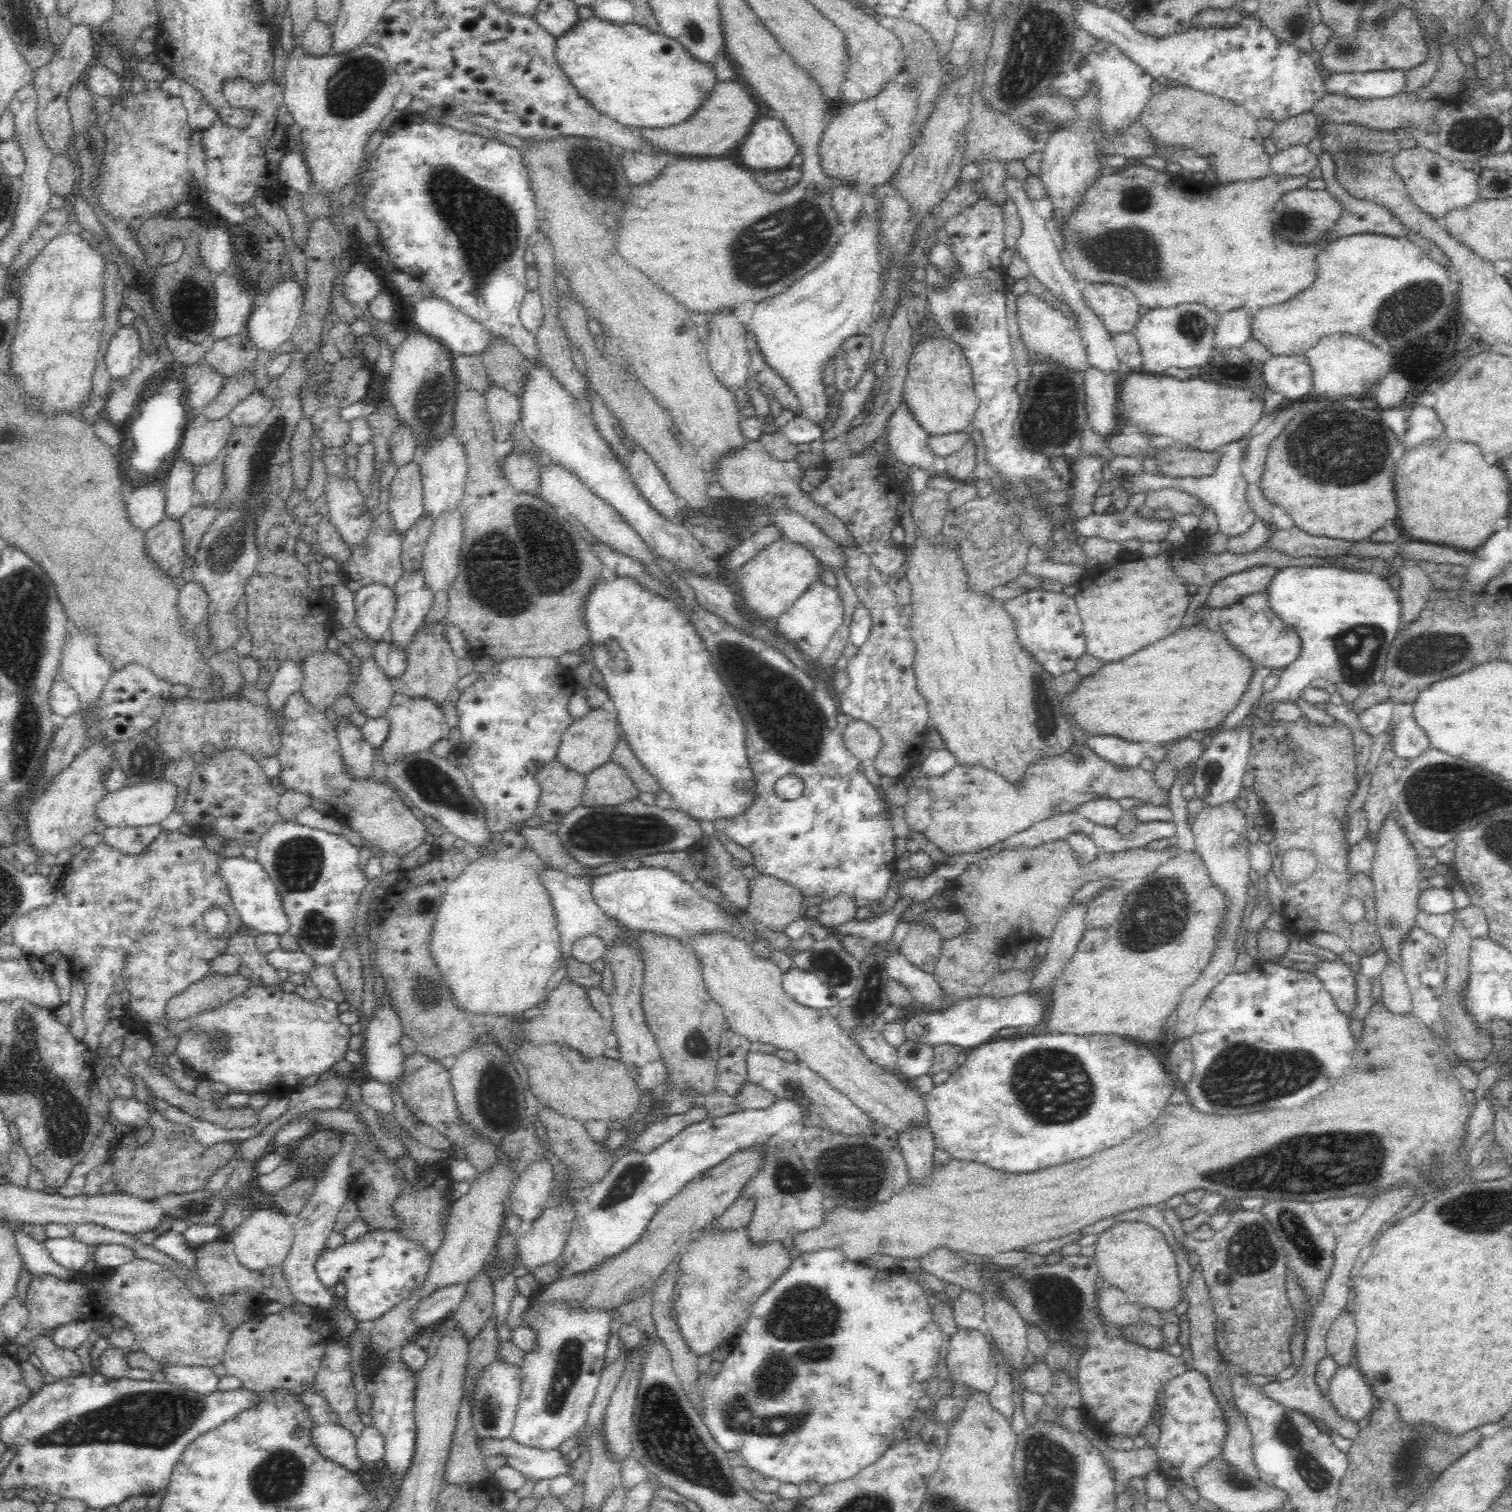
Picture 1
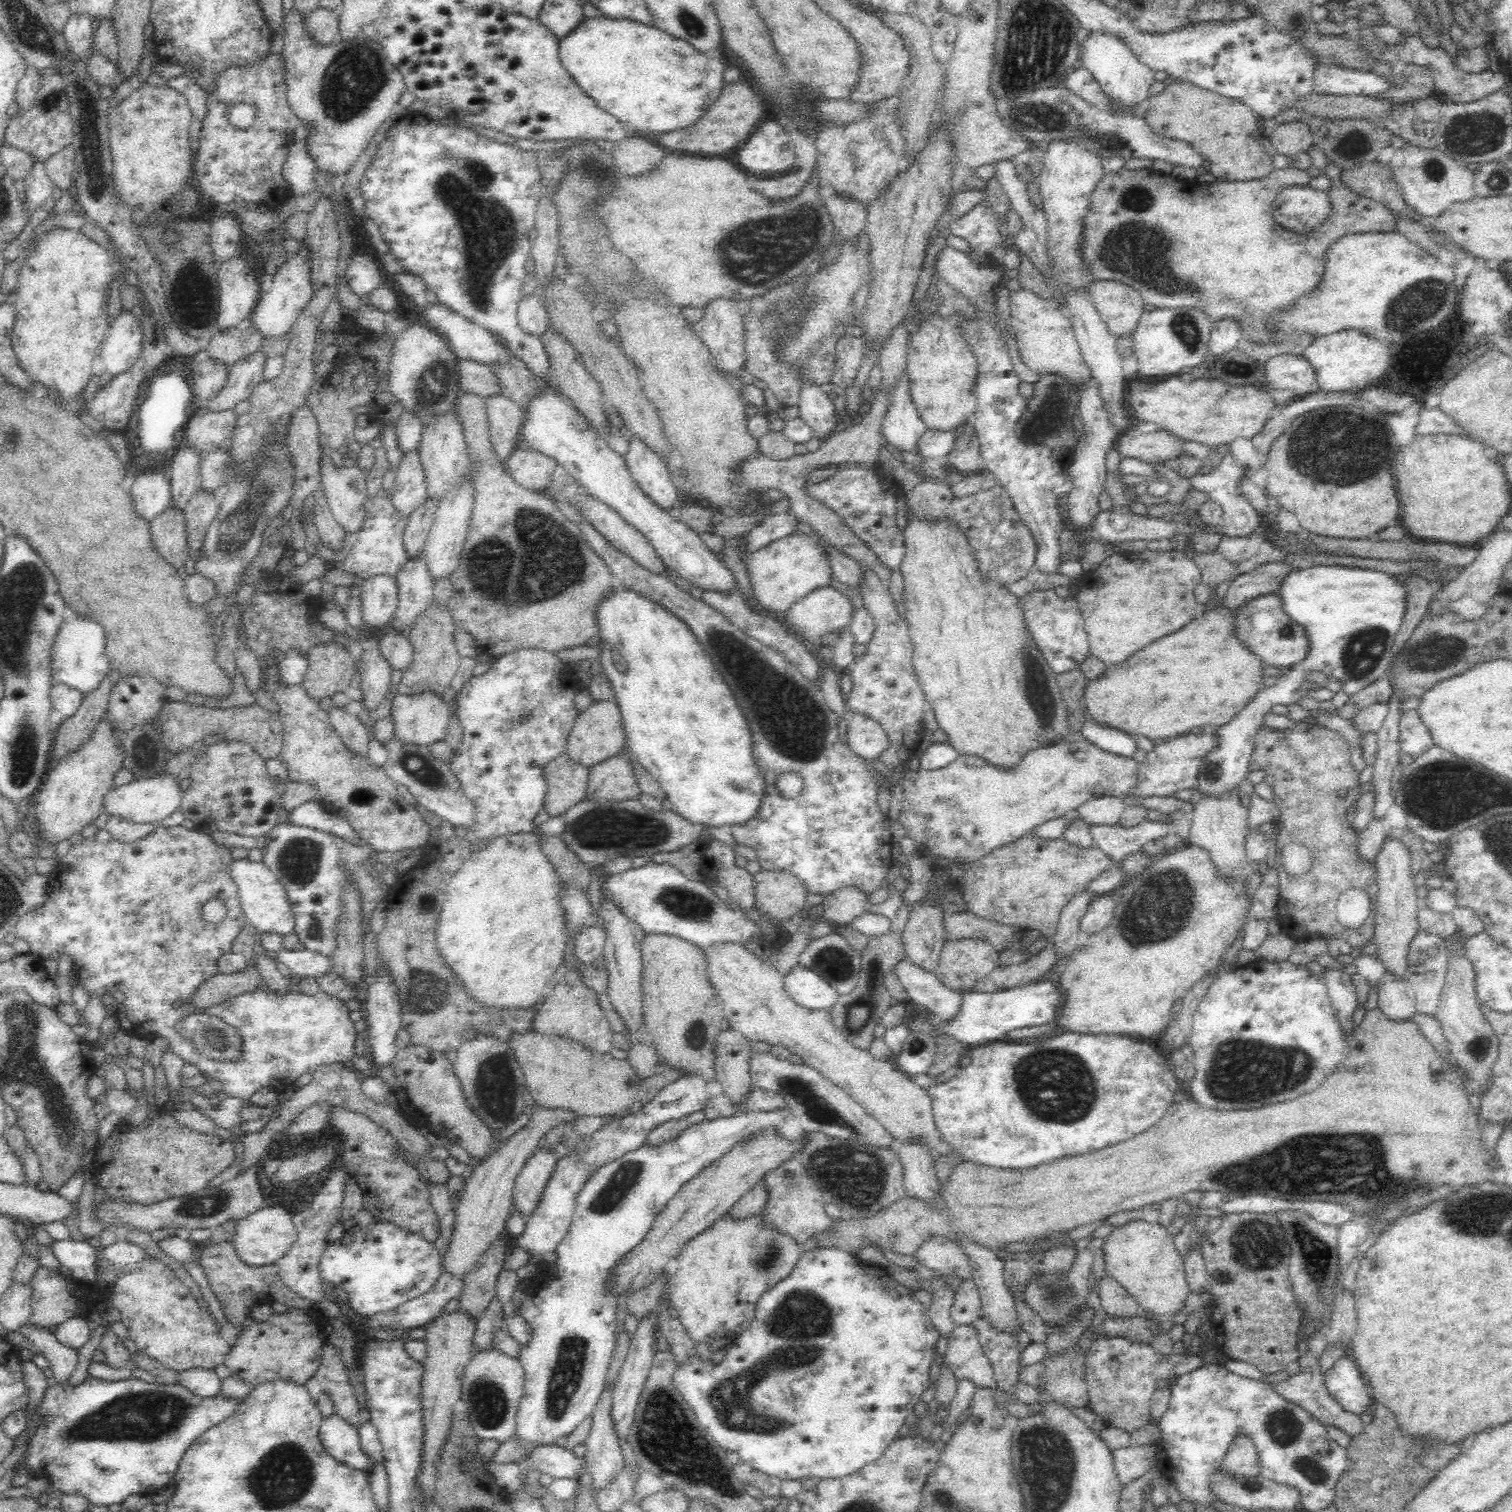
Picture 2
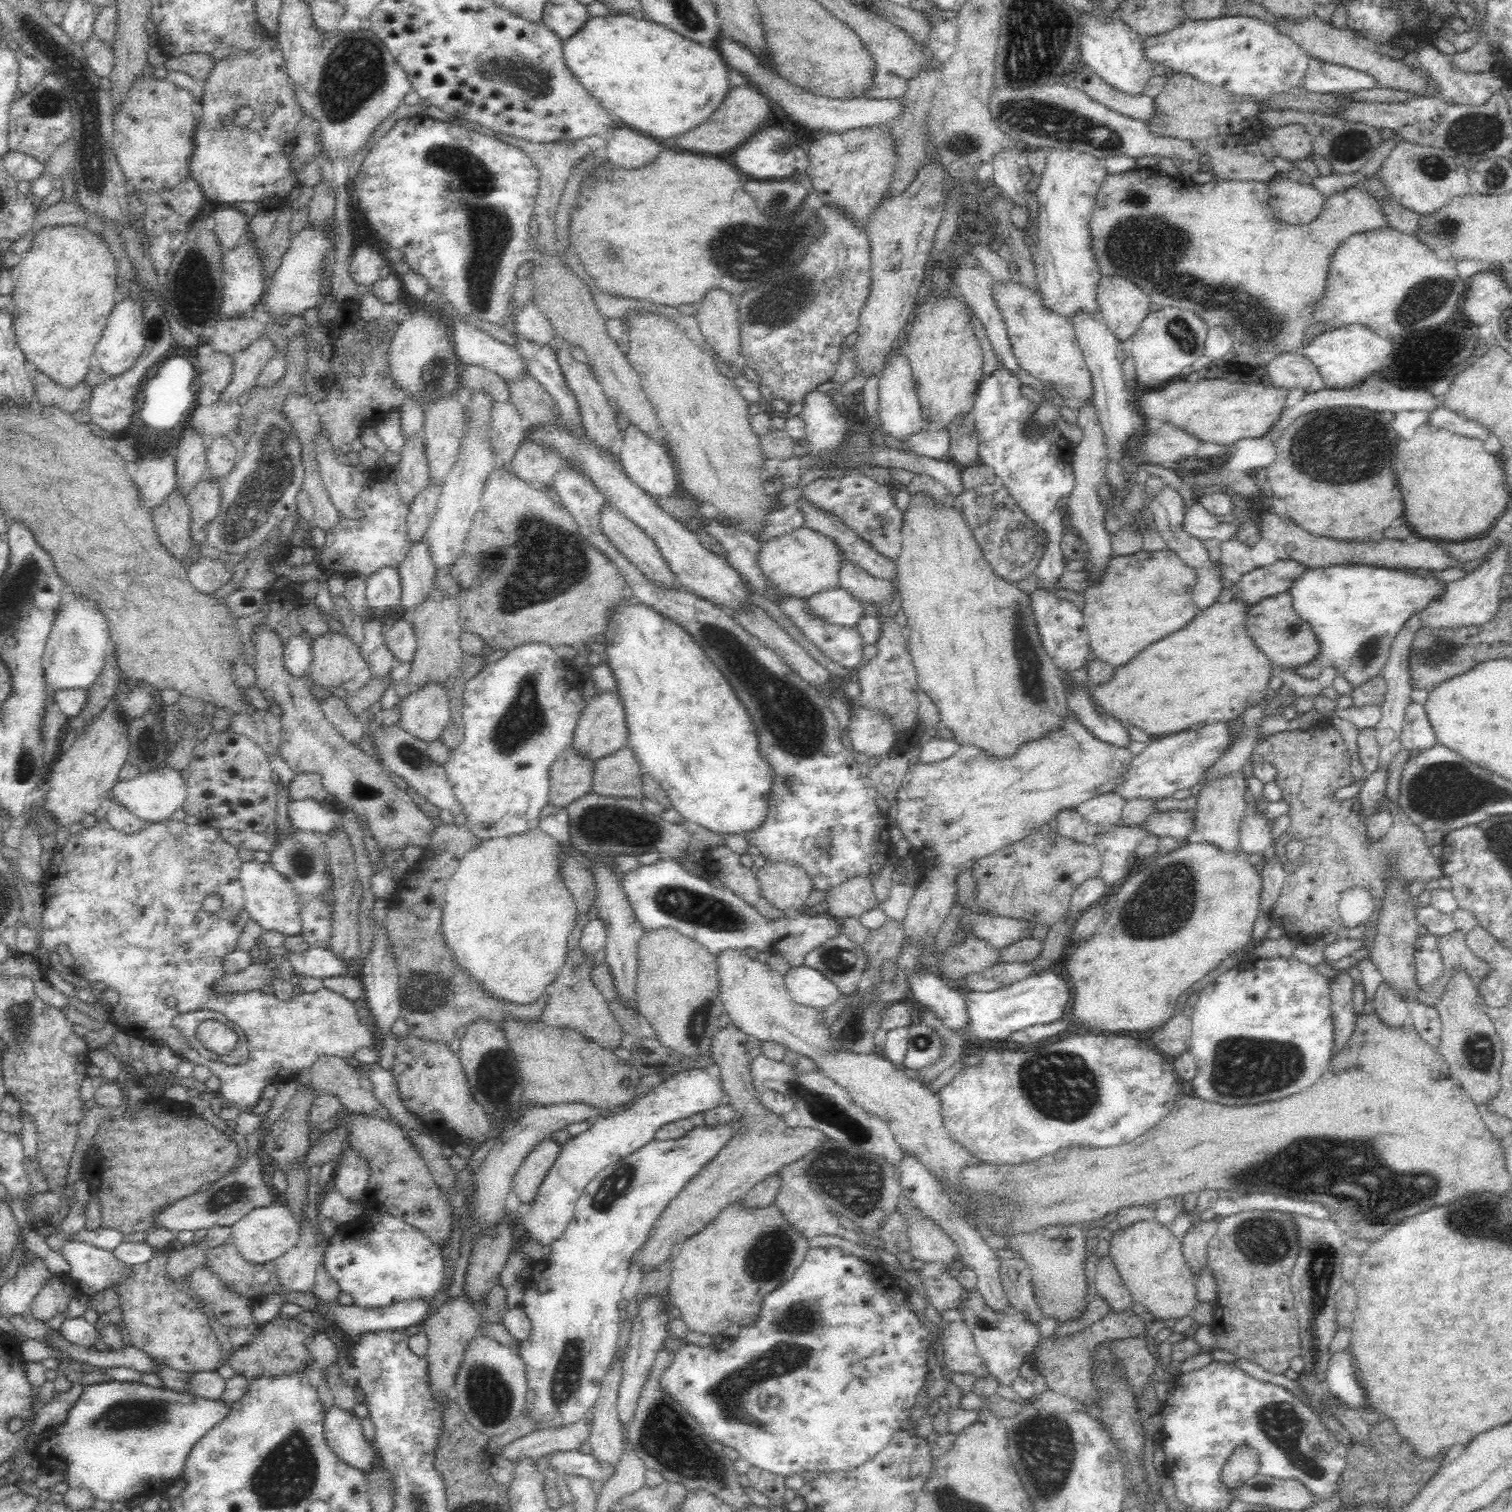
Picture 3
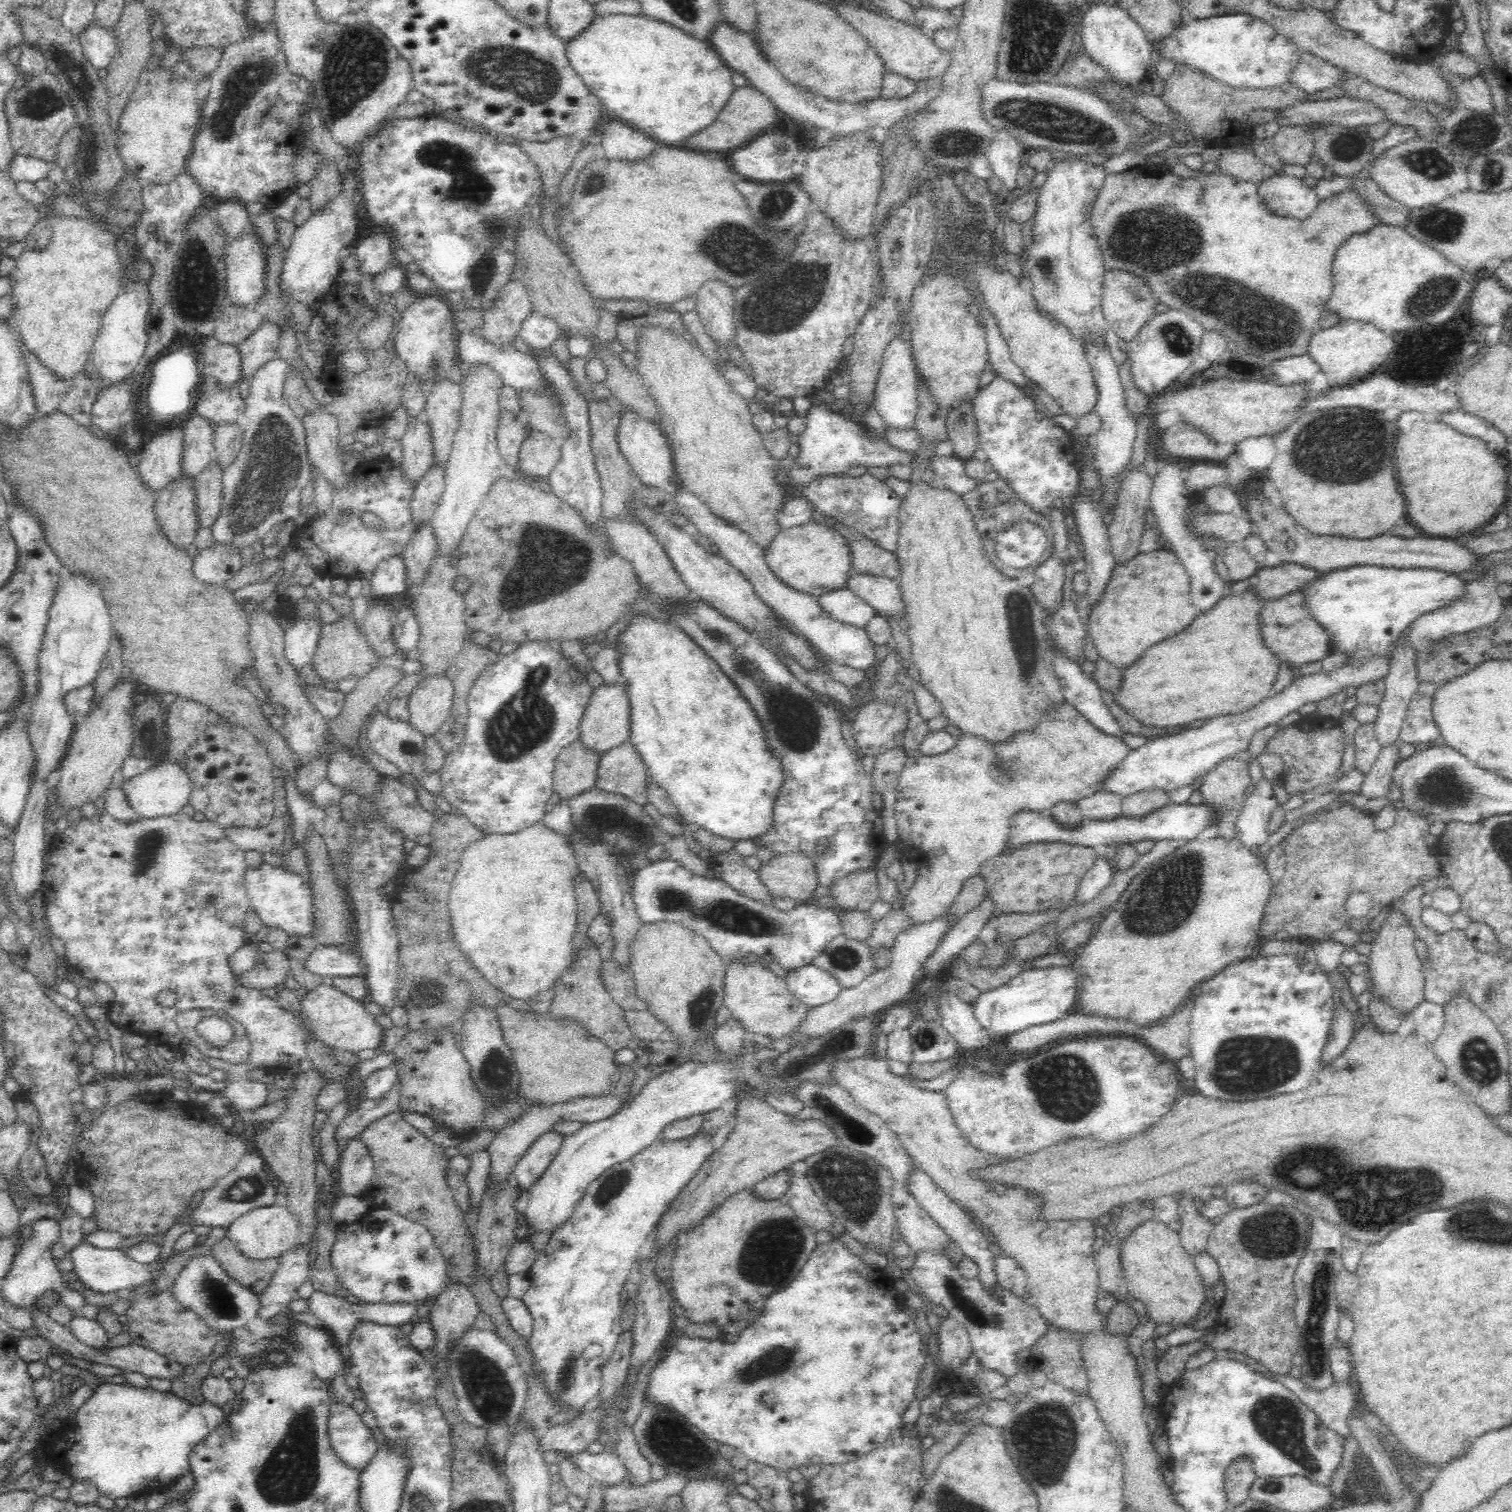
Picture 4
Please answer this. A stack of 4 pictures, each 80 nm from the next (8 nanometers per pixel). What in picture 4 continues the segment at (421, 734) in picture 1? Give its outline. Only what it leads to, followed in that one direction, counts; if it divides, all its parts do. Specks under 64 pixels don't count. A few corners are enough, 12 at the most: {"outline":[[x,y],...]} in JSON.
{"outline":[[424,675],[410,694],[412,726],[430,737],[449,715],[454,683]]}

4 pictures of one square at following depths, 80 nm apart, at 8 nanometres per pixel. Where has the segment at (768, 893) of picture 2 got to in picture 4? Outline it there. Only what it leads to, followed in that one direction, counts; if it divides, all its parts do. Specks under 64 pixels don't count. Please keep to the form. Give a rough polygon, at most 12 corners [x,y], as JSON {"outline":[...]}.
{"outline":[[800,850],[780,853],[758,872],[772,898],[814,900],[818,866]]}

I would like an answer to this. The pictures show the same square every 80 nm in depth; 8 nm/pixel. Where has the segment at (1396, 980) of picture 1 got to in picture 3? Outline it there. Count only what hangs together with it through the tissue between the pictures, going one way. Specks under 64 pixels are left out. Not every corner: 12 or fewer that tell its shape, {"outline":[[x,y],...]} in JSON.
{"outline":[[1380,984],[1373,1013],[1384,1026],[1399,1028],[1409,1016],[1406,1002]]}

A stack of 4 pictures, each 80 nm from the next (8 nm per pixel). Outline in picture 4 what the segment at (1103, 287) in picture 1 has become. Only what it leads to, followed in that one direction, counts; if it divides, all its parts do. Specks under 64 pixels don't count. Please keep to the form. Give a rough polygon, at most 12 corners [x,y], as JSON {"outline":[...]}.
{"outline":[[1106,271],[1102,310],[1125,342],[1158,314],[1140,275]]}

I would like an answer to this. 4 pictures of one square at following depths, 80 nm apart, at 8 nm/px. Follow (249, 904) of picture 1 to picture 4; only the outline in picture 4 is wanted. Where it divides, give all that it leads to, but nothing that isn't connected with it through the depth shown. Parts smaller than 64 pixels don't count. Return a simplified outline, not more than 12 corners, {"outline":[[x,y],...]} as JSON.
{"outline":[[267,863],[245,877],[263,925],[312,936],[308,880]]}

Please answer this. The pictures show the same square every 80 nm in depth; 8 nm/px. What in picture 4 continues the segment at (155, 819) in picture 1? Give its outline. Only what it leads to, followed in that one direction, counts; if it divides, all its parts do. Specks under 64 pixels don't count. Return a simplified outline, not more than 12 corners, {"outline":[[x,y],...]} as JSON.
{"outline":[[179,762],[127,779],[138,815],[163,817],[189,804],[192,779]]}

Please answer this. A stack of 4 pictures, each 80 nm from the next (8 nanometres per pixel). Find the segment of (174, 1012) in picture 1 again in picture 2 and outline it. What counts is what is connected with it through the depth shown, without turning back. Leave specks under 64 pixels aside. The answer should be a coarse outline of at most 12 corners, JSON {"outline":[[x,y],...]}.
{"outline":[[256,965],[220,973],[192,996],[196,1007],[256,992],[265,983]]}

